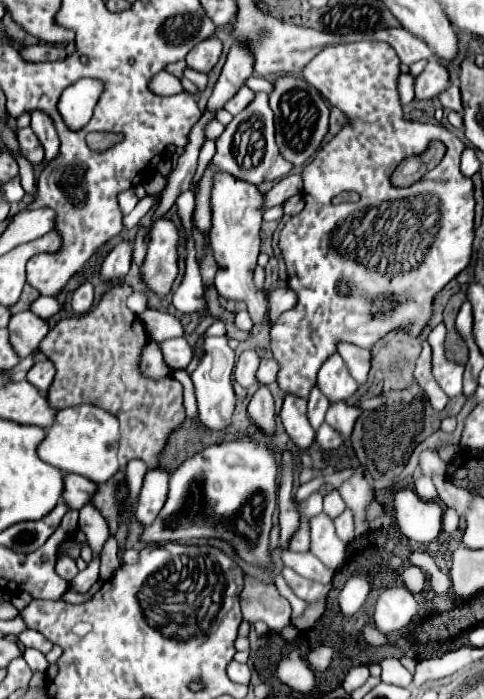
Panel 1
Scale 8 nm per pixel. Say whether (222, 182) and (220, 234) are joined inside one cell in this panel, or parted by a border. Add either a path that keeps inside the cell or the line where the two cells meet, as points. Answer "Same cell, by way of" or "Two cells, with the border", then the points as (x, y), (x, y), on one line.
Same cell, by way of (221, 208)

